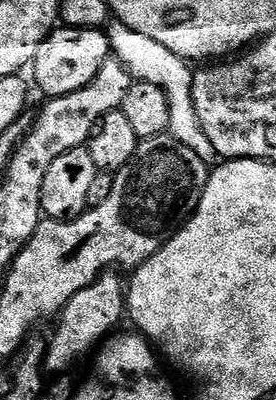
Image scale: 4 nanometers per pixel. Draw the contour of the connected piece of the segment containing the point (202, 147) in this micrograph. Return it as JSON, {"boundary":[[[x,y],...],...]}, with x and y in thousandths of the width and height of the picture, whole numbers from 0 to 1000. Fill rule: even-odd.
{"boundary":[[[406,53],[384,68],[380,83],[402,105],[413,143],[478,178],[500,180],[518,165],[518,145],[504,135],[522,135],[533,145],[554,143],[551,148],[569,155],[605,155],[605,165],[569,165],[551,175],[511,178],[507,185],[496,185],[500,203],[580,215],[598,228],[612,250],[612,333],[620,343],[638,355],[663,358],[678,370],[699,373],[699,380],[714,383],[714,390],[739,400],[754,415],[775,413],[790,403],[790,385],[757,355],[757,345],[743,340],[739,323],[728,320],[728,310],[714,300],[710,273],[699,270],[696,190],[703,178],[696,168],[667,148],[601,125],[594,115],[572,115],[565,105],[540,100],[540,90],[511,90],[511,80],[467,70],[449,55]]]}

